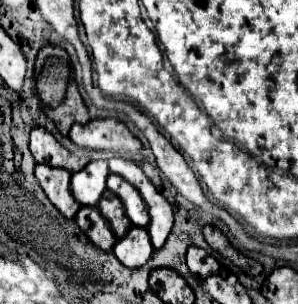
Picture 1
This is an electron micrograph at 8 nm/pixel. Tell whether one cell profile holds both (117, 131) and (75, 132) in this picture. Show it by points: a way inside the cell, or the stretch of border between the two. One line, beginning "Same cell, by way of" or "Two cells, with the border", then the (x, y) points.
Same cell, by way of (105, 129), (95, 136)

